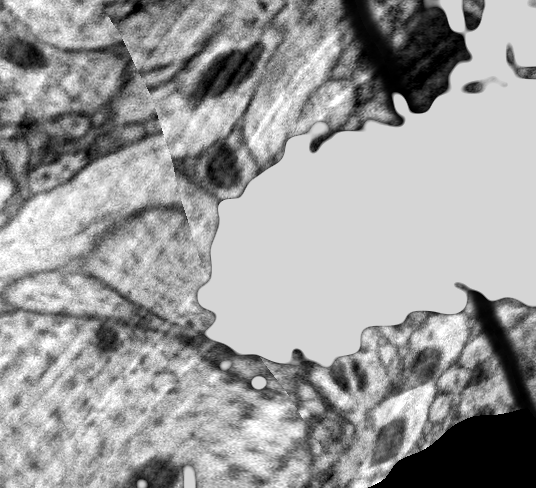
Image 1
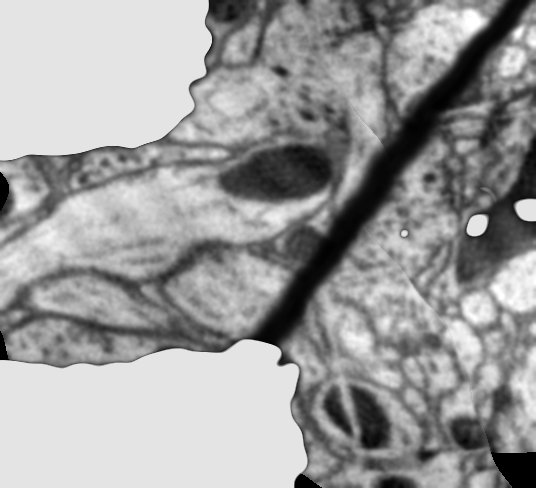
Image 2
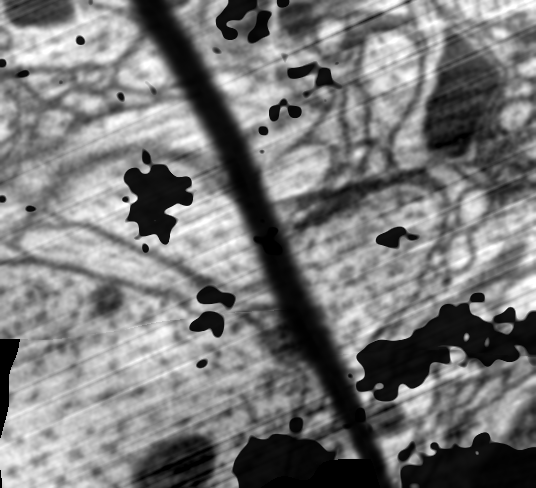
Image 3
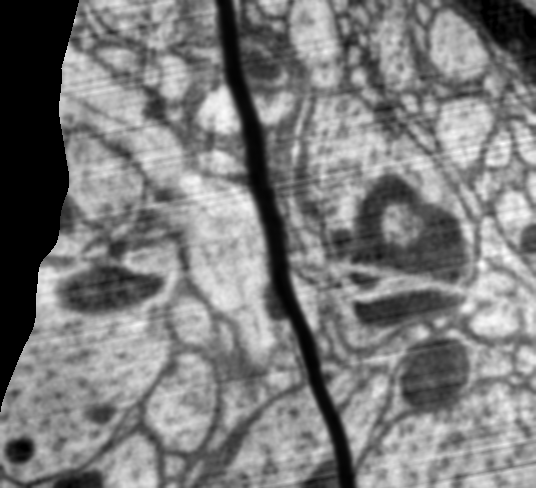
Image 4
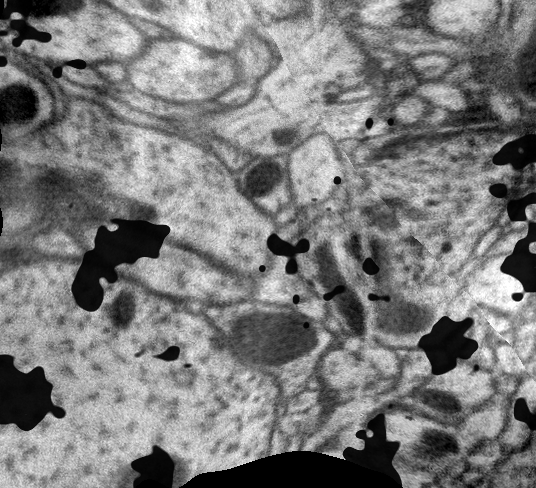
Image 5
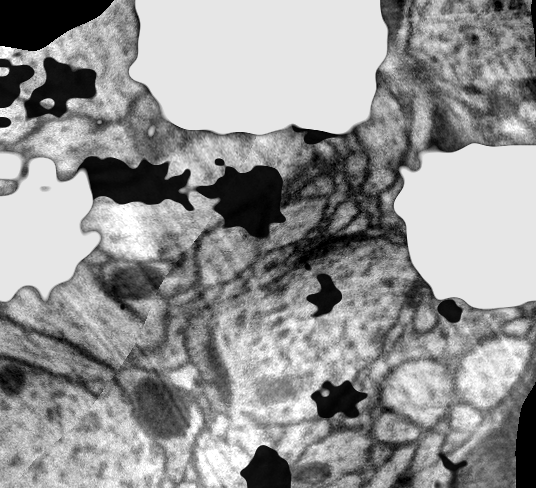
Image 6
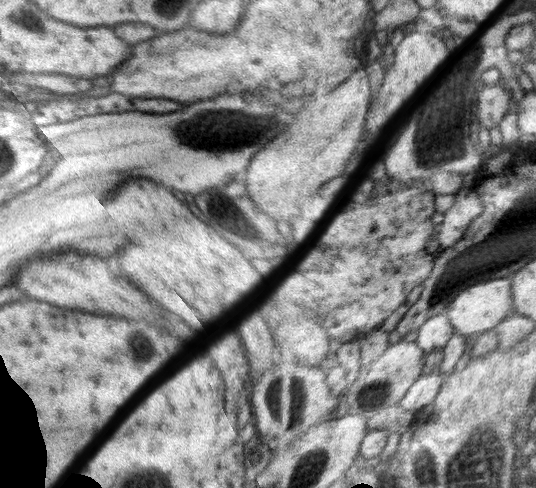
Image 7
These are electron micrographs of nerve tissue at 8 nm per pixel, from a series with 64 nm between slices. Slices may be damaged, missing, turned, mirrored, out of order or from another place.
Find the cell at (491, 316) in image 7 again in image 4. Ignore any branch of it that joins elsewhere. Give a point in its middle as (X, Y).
(465, 121)

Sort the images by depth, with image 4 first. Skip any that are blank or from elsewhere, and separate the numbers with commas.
4, 5, 6, 3, 1, 7, 2

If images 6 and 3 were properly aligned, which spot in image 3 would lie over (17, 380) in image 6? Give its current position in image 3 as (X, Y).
(114, 304)

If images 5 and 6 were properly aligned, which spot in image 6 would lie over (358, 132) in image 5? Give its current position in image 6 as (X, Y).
(300, 234)

